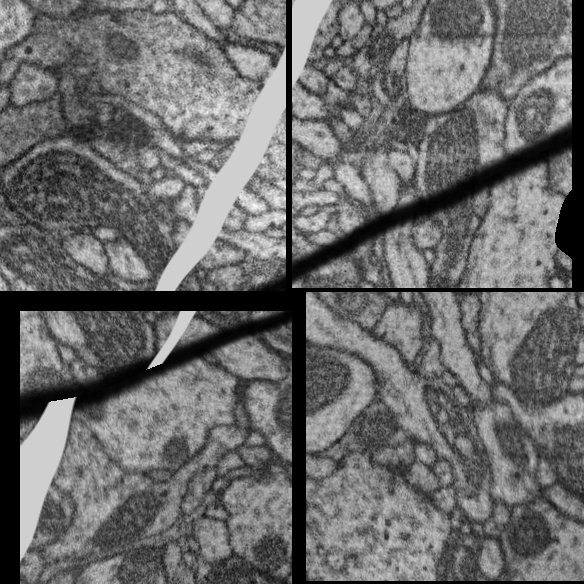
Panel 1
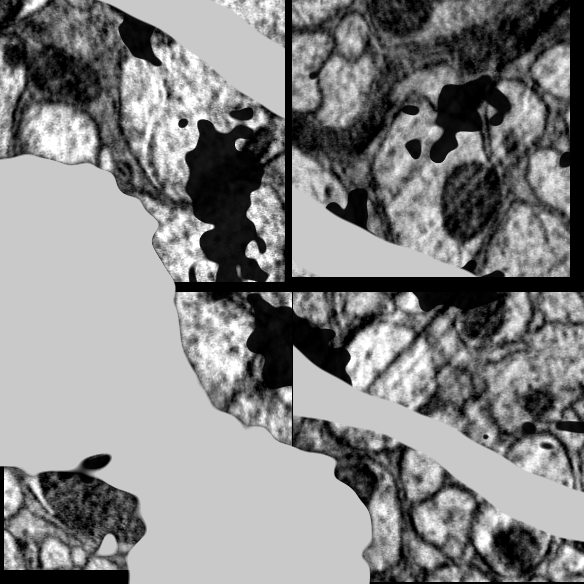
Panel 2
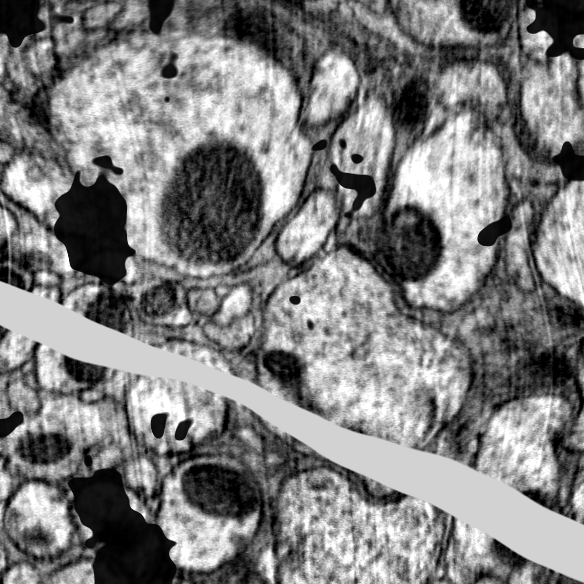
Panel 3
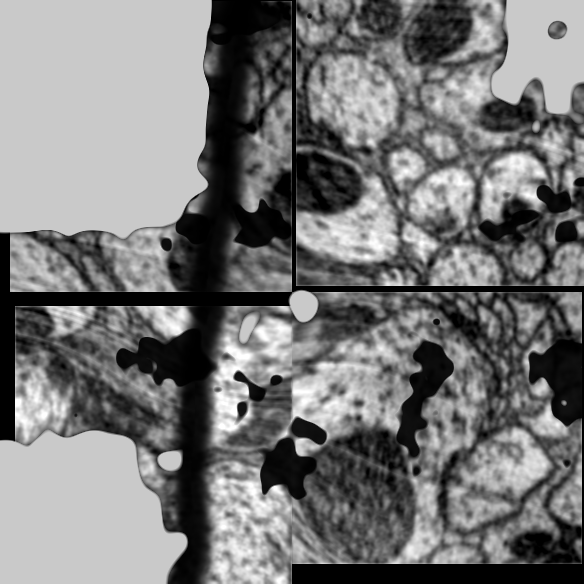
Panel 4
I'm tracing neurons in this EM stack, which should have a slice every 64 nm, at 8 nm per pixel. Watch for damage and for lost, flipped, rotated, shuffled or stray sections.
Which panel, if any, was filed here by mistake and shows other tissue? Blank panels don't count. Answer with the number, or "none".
1

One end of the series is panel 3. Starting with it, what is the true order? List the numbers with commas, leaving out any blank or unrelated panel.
3, 4, 2

